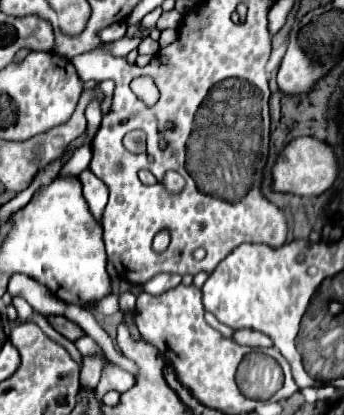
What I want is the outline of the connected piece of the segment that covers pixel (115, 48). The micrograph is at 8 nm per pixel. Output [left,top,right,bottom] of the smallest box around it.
[107,38,141,56]

